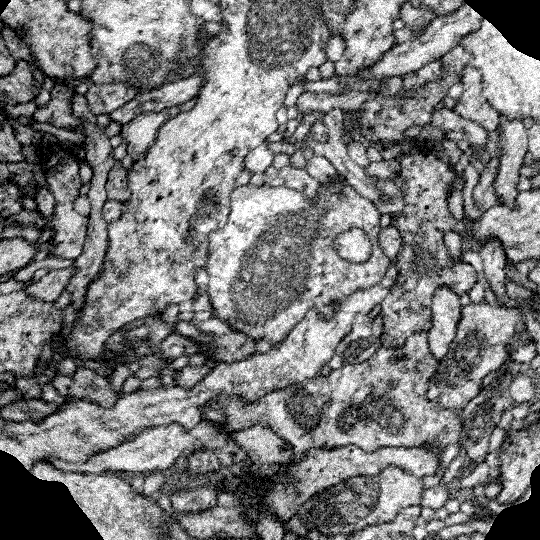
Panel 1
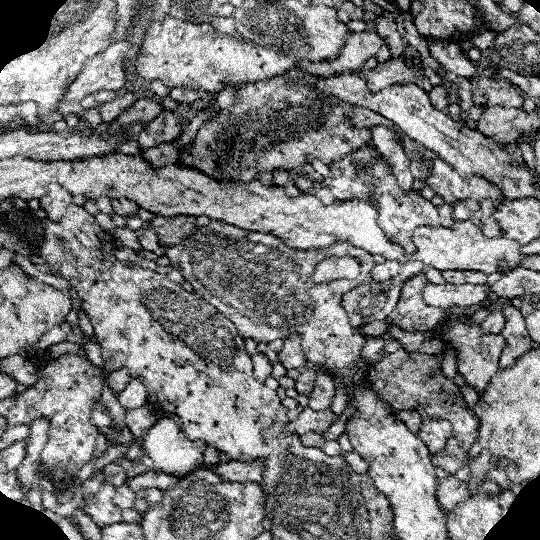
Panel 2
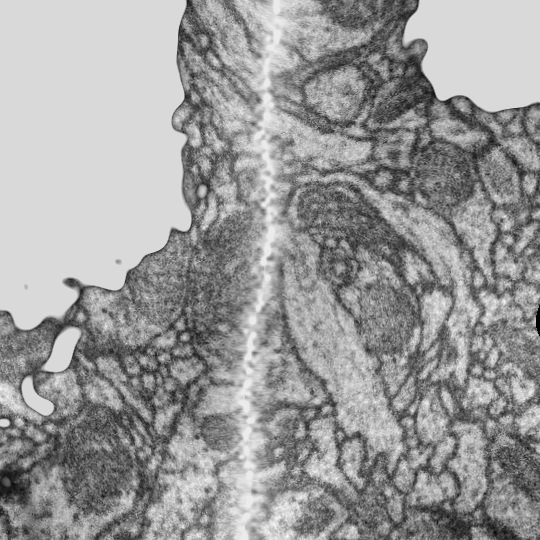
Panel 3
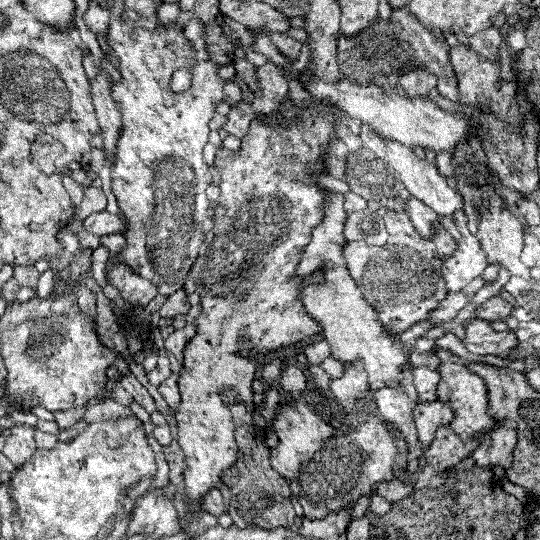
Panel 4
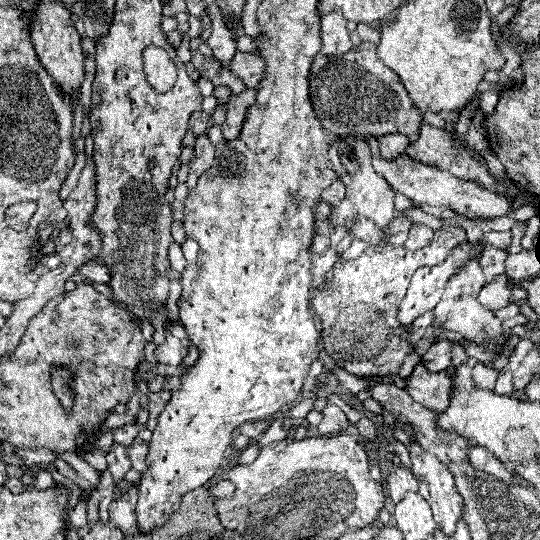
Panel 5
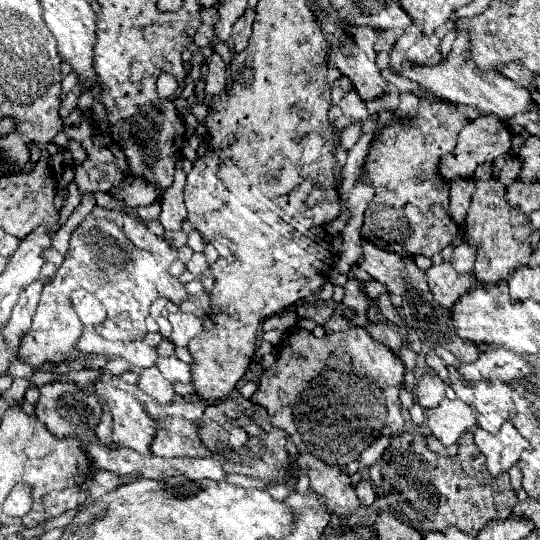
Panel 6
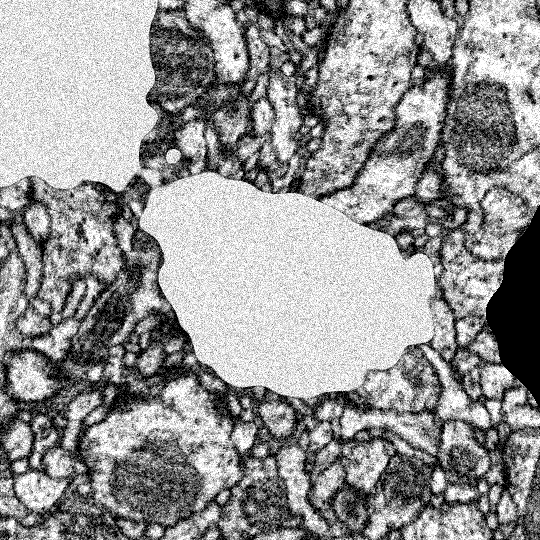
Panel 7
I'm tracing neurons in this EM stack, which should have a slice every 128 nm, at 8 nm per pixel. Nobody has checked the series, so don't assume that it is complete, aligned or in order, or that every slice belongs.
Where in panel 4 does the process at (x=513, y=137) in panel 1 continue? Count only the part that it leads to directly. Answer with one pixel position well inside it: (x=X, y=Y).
(x=328, y=530)

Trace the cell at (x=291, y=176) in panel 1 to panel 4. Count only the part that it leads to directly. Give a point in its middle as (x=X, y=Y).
(x=177, y=341)

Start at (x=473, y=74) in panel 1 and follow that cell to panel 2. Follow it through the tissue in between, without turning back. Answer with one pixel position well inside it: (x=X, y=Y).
(x=479, y=355)

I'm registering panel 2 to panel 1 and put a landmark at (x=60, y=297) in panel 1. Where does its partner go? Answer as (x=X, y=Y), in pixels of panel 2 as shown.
(x=68, y=315)

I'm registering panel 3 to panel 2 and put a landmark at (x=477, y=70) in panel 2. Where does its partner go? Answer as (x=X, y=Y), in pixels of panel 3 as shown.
(x=526, y=359)

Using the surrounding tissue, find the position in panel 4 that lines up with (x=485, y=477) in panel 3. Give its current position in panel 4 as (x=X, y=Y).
(x=516, y=429)

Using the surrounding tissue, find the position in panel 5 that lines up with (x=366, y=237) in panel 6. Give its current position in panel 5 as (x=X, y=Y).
(x=332, y=346)

